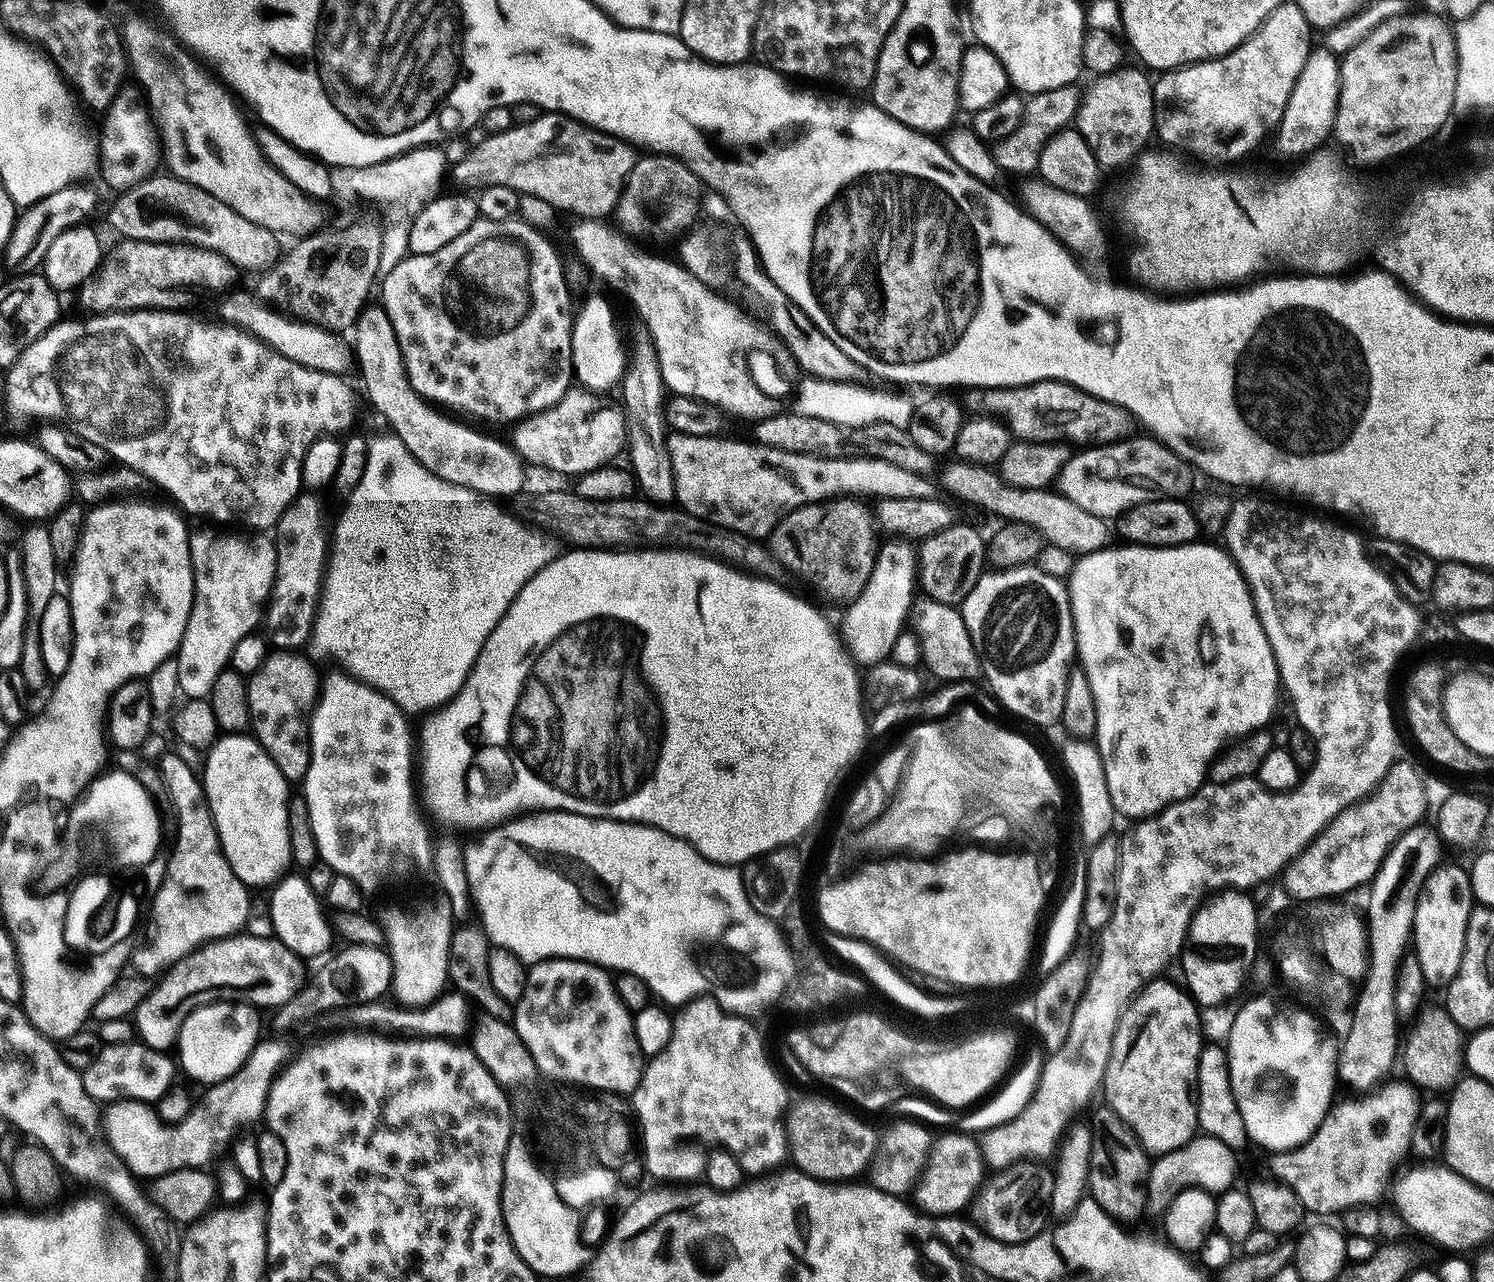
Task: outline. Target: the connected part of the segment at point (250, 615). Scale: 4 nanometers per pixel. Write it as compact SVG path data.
M193 531L188 537L194 578L192 609L174 657L185 697L211 697L218 674L231 665L234 646L261 627L276 577L276 546L267 535L244 535L248 536Z

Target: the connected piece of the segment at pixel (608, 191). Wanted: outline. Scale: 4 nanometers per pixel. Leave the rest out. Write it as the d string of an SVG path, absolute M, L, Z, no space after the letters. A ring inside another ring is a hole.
M544 112L534 122L517 124L504 132L493 132L486 142L475 145L468 156L454 166L456 176L464 184L473 184L479 190L485 184L505 184L521 196L534 195L548 202L555 210L569 208L573 217L587 220L608 218L619 205L628 176L638 159L633 145L597 128L590 128L571 116L559 112Z

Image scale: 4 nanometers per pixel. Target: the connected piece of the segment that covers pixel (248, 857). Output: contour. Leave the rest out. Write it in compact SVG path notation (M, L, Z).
M248 734L221 735L216 743L207 749L205 756L208 757L204 760L204 772L202 768L204 797L208 799L208 808L212 811L216 823L220 851L242 883L249 886L275 885L289 871L292 864L288 833L289 781L285 780L282 770L274 766L270 754L266 754L263 746Z

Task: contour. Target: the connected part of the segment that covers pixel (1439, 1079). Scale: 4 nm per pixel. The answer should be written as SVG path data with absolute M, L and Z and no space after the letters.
M1437 1006L1437 1008L1421 1007L1415 1013L1414 1018L1416 1021L1413 1022L1408 1037L1405 1040L1403 1037L1402 1047L1398 1052L1402 1064L1404 1060L1405 1074L1403 1073L1403 1075L1420 1090L1423 1088L1451 1089L1462 1076L1465 1033L1456 1025L1454 1018L1450 1018L1448 1009L1443 1006Z

